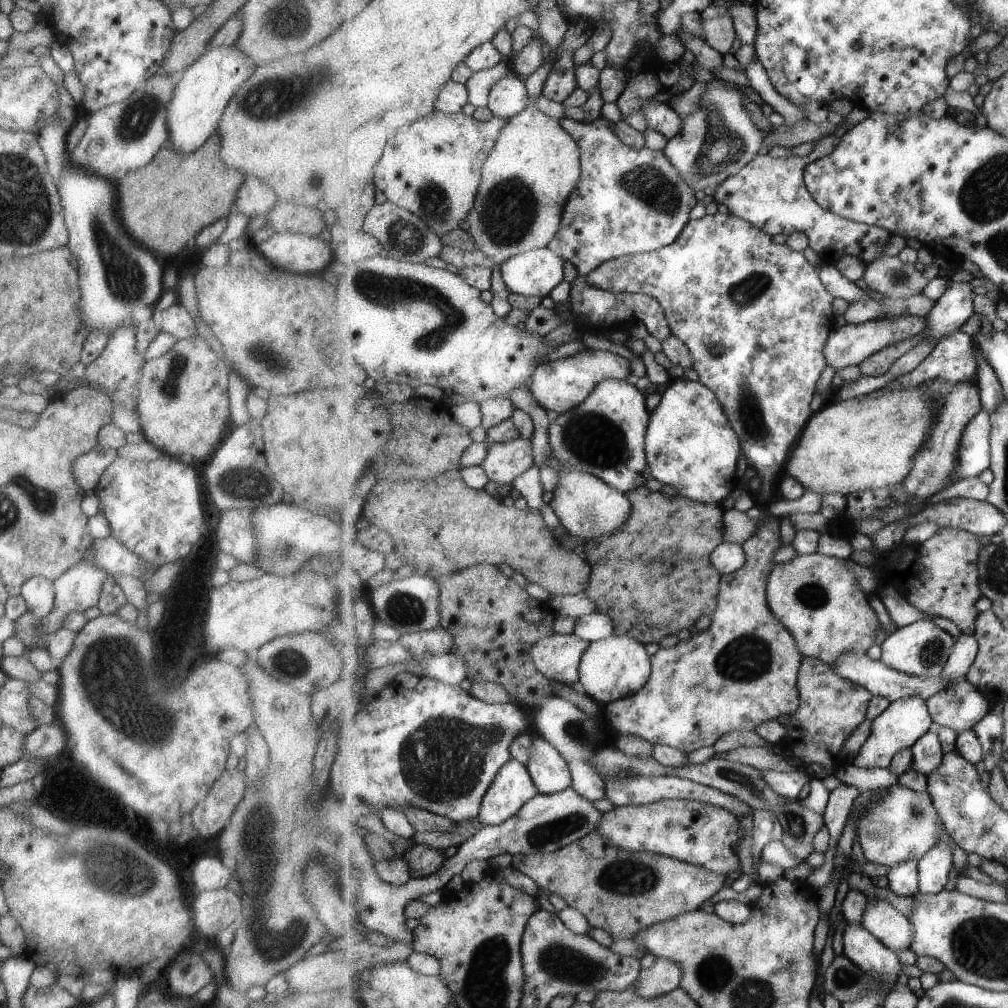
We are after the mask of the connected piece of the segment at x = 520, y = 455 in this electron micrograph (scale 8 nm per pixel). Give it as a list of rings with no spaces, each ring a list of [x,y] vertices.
[[[523,436],[506,443],[490,443],[489,454],[483,468],[490,480],[499,484],[512,484],[522,472],[536,464],[534,444]]]

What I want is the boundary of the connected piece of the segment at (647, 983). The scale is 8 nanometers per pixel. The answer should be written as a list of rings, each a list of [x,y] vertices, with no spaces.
[[[647,952],[641,958],[641,964],[642,969],[636,984],[636,993],[639,996],[652,999],[680,986],[683,971],[675,959]]]

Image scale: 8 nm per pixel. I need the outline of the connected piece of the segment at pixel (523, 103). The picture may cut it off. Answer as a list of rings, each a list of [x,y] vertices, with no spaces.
[[[511,72],[492,88],[488,107],[495,117],[509,121],[527,109],[530,102],[530,94],[524,79]]]

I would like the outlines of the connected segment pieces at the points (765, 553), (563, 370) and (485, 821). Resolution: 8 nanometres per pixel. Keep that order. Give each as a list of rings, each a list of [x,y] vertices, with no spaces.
[[[766,514],[760,529],[743,545],[746,563],[738,571],[722,575],[718,607],[708,628],[670,648],[659,648],[651,657],[653,672],[646,686],[634,695],[602,707],[613,732],[643,737],[654,745],[669,745],[689,753],[702,746],[713,746],[725,733],[757,731],[763,723],[798,711],[802,703],[798,676],[805,656],[793,634],[775,616],[768,603],[768,578],[775,566],[773,555],[783,544],[781,519]]]
[[[584,349],[572,357],[539,364],[531,378],[529,388],[539,404],[555,415],[560,415],[581,406],[602,380],[634,378],[633,366],[629,362],[627,358],[613,352]]]
[[[511,758],[483,797],[481,812],[475,820],[483,827],[500,825],[537,794],[538,788],[528,766]]]

